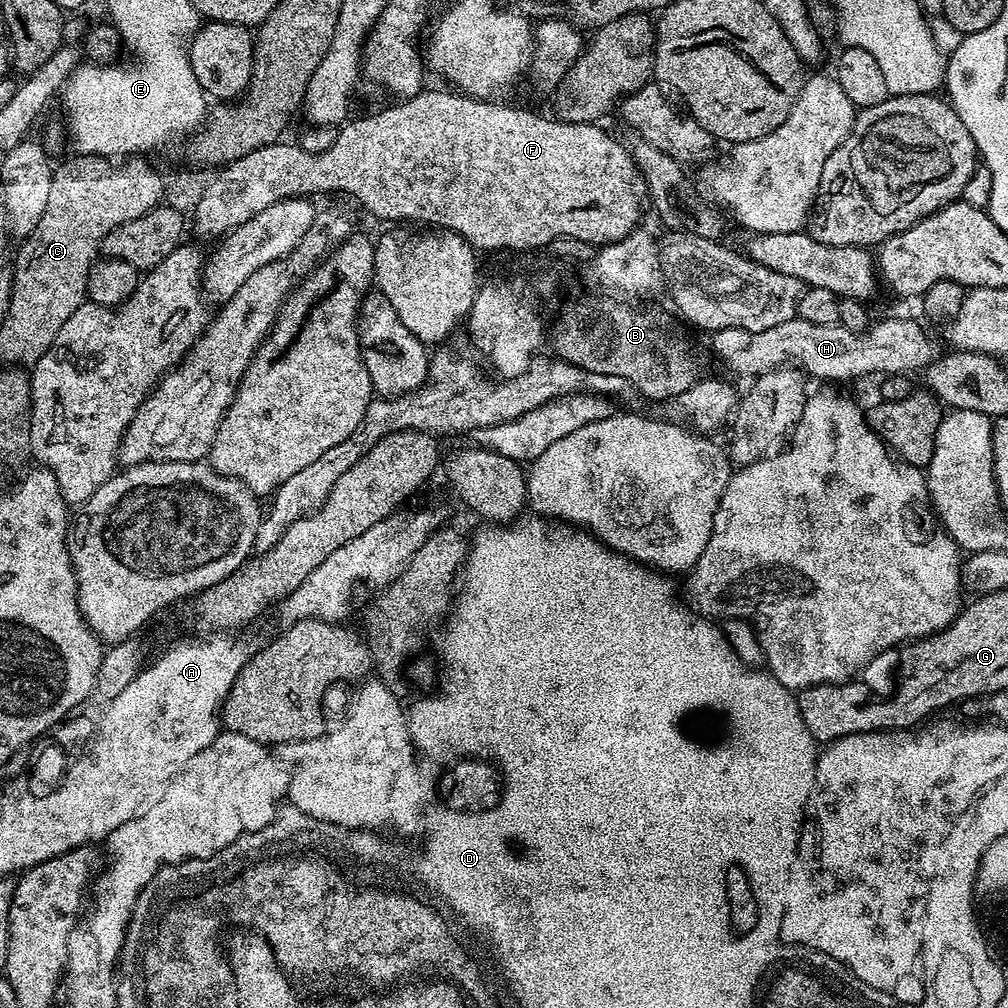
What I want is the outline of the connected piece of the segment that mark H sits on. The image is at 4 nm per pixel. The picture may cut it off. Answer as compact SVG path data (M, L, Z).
M892 316L889 320L873 323L864 332L851 332L840 323L830 326L818 326L814 322L802 319L787 320L778 326L770 326L770 330L738 330L737 328L722 328L711 333L712 348L716 356L736 376L755 378L764 372L771 372L791 362L803 370L809 377L817 376L820 380L852 380L855 376L864 376L867 372L879 374L913 374L935 362L938 349L934 341L928 337L928 332L916 320L903 320L900 316Z

